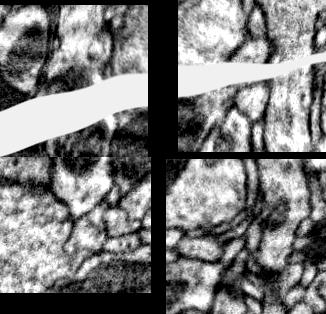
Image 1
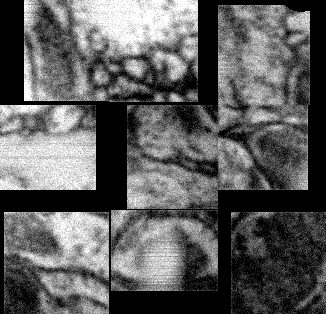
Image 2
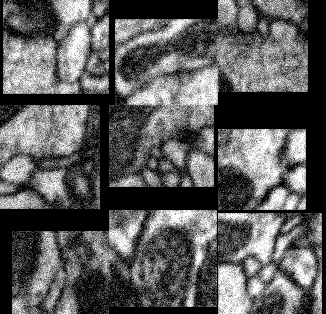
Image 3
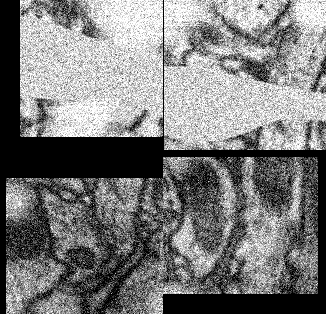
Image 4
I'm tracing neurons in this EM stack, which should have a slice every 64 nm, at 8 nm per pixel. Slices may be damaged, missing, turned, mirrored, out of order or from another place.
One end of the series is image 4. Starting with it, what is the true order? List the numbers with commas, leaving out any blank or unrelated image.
4, 1, 3, 2

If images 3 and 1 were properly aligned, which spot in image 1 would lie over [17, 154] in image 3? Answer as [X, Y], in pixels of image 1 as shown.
[172, 223]

